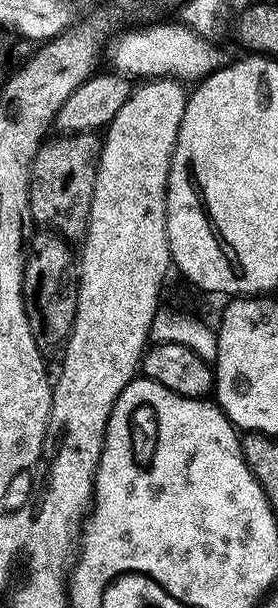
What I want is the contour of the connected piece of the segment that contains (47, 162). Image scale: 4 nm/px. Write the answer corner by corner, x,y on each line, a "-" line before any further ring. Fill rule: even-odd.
70,133
57,135
57,138
46,140
33,160
31,175
31,215
36,224
48,227
52,232
61,234
66,239
84,238
89,228
89,212
95,195
95,179
101,158
102,138
97,133

